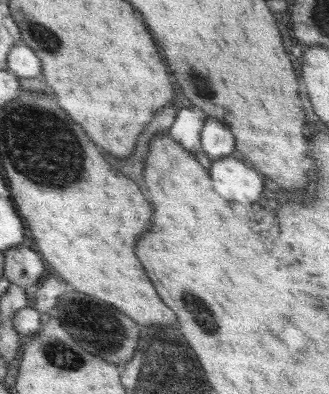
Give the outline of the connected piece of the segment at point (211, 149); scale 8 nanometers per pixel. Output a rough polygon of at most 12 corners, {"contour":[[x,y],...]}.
{"contour":[[207,120],[200,134],[201,149],[212,161],[235,150],[229,128]]}

